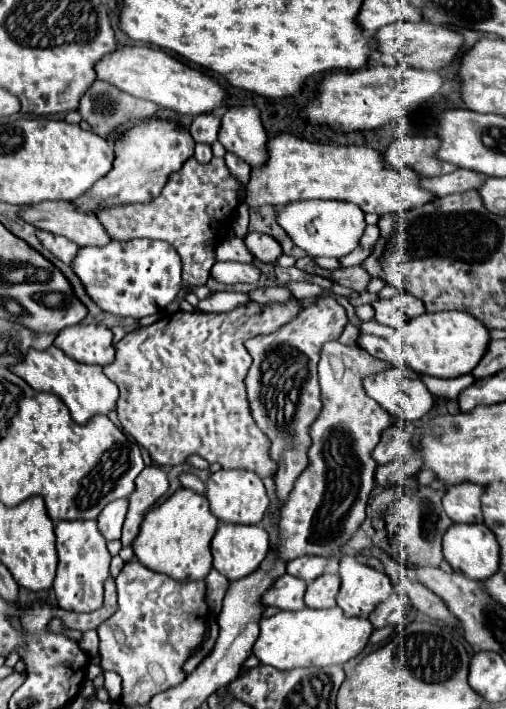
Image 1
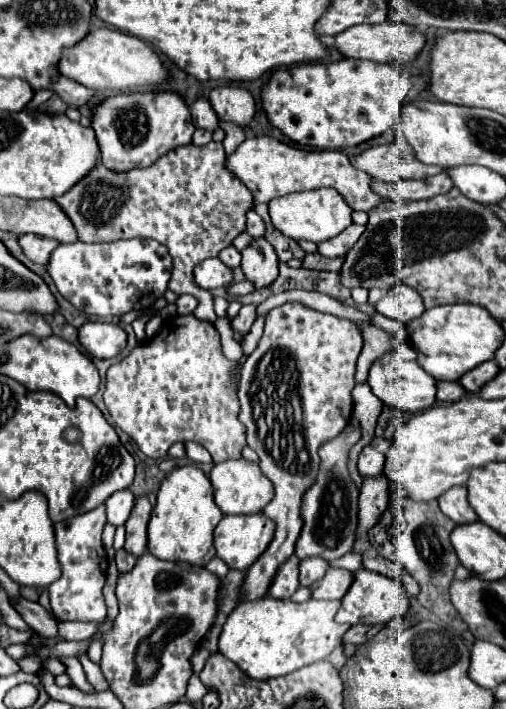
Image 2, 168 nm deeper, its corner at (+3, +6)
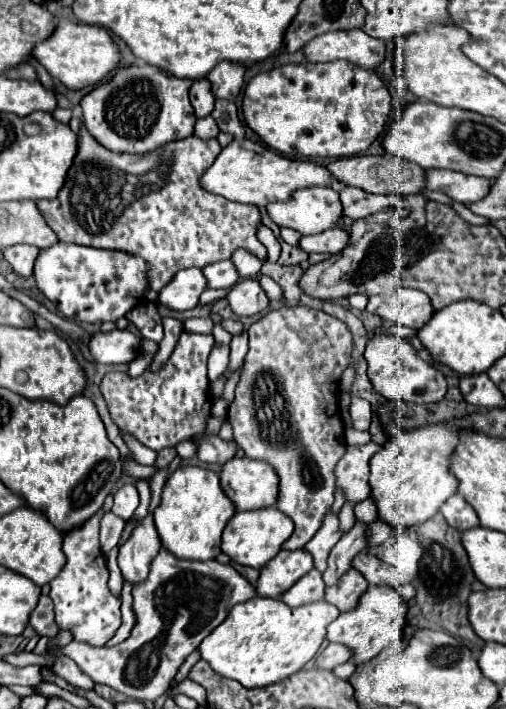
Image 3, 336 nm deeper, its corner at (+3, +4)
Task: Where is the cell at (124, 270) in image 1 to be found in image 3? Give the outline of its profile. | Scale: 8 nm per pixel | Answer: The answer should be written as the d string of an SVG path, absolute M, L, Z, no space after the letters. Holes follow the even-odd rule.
M57 243L39 253L35 261L35 279L43 295L49 301L53 301L65 317L85 321L85 323L117 321L145 301L145 293L149 289L149 265L147 261L143 261L143 257L137 257L127 251L109 251L109 249L95 249L83 245Z

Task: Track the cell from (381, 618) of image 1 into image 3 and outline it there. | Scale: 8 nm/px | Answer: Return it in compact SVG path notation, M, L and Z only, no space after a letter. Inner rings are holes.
M329 643L327 649L319 655L317 665L323 667L323 669L333 669L333 667L339 665L339 663L351 661L351 657L353 657L353 651L347 649L347 645L341 645L341 643Z

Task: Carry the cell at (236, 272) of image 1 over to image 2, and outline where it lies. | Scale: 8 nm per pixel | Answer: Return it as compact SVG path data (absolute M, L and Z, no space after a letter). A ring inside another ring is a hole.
M217 257L215 259L207 259L203 263L199 263L193 269L193 277L197 281L197 287L201 289L217 289L217 287L225 287L231 283L233 271L229 267L225 267Z

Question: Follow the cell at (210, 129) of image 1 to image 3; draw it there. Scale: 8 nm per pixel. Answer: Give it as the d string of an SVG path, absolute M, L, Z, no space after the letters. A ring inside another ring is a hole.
M207 79L193 81L191 85L191 105L195 109L195 117L209 117L215 105L215 97L211 93L211 85Z

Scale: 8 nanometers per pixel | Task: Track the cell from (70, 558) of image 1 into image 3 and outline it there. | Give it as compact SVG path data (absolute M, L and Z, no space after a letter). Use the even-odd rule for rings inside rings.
M99 509L81 527L63 533L63 551L67 555L67 563L61 573L51 581L49 593L55 605L55 621L59 629L69 629L75 641L89 643L95 647L105 645L105 641L111 639L121 625L121 601L107 587L109 571L105 567L105 555L99 547L99 521L103 515L105 511Z

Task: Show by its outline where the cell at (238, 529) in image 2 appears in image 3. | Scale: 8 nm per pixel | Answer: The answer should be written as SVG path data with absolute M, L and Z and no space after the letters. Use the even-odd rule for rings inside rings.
M275 507L269 509L257 509L257 511L237 511L229 523L223 529L223 543L221 551L231 557L231 561L245 565L245 567L255 567L261 569L269 559L273 559L279 551L283 541L293 533L293 521L281 513Z

